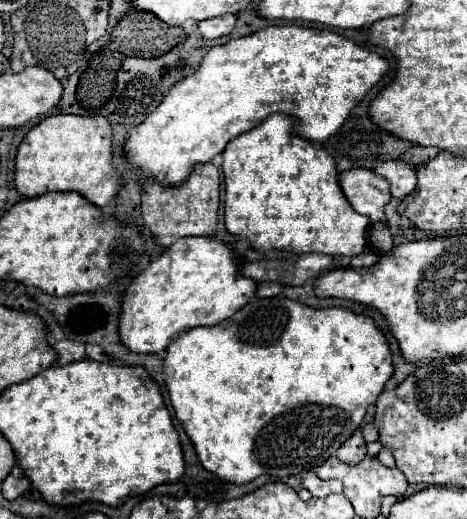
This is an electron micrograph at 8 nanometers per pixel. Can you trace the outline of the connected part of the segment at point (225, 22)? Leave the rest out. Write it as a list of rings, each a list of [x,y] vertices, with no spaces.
[[[220,16],[220,18],[210,18],[210,20],[202,20],[198,22],[198,30],[204,38],[222,38],[228,36],[232,32],[236,24],[236,16]]]

